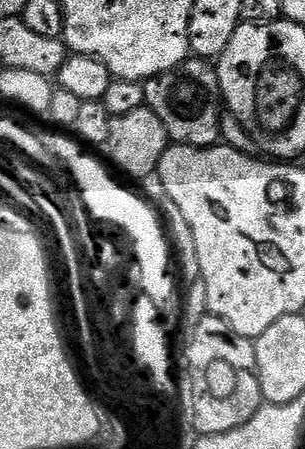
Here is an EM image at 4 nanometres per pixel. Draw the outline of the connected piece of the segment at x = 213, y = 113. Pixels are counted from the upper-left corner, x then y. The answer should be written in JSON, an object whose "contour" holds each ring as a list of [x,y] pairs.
{"contour":[[[188,57],[177,68],[142,83],[144,103],[157,112],[172,143],[181,146],[213,146],[221,138],[219,75],[210,61]]]}

